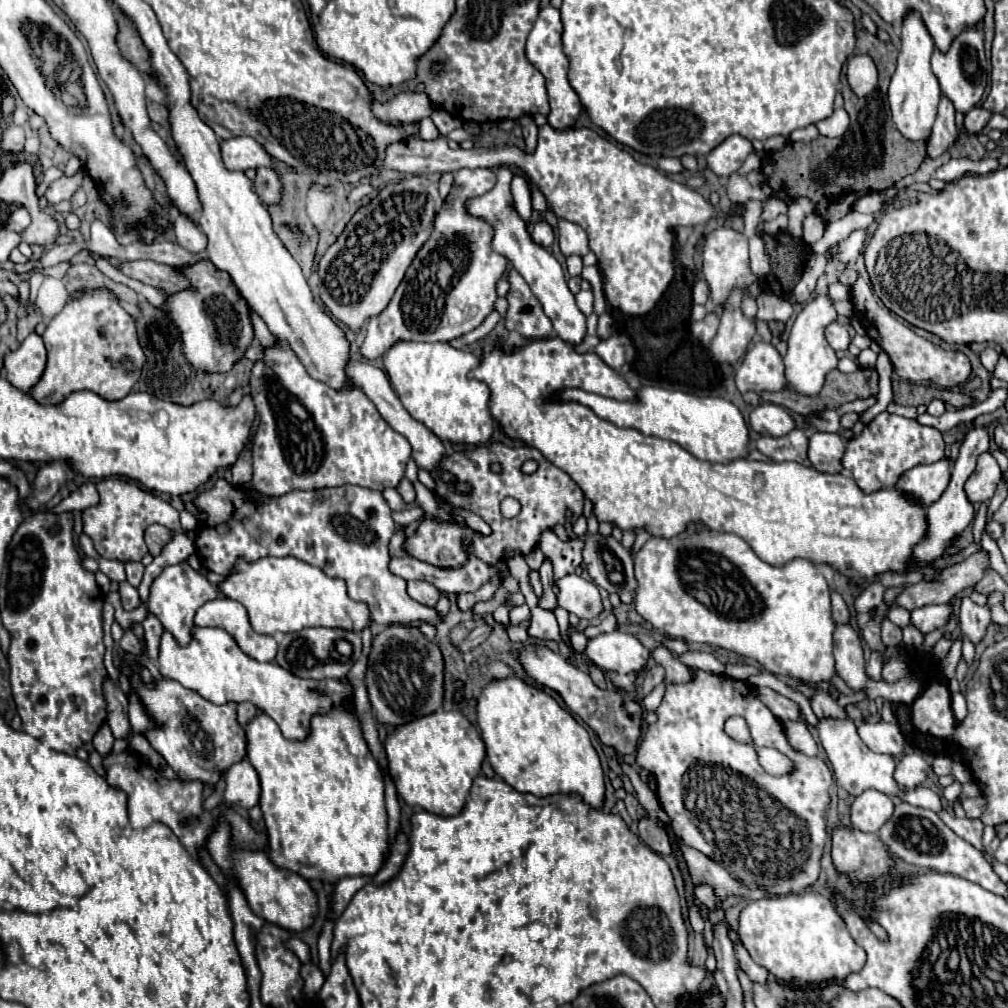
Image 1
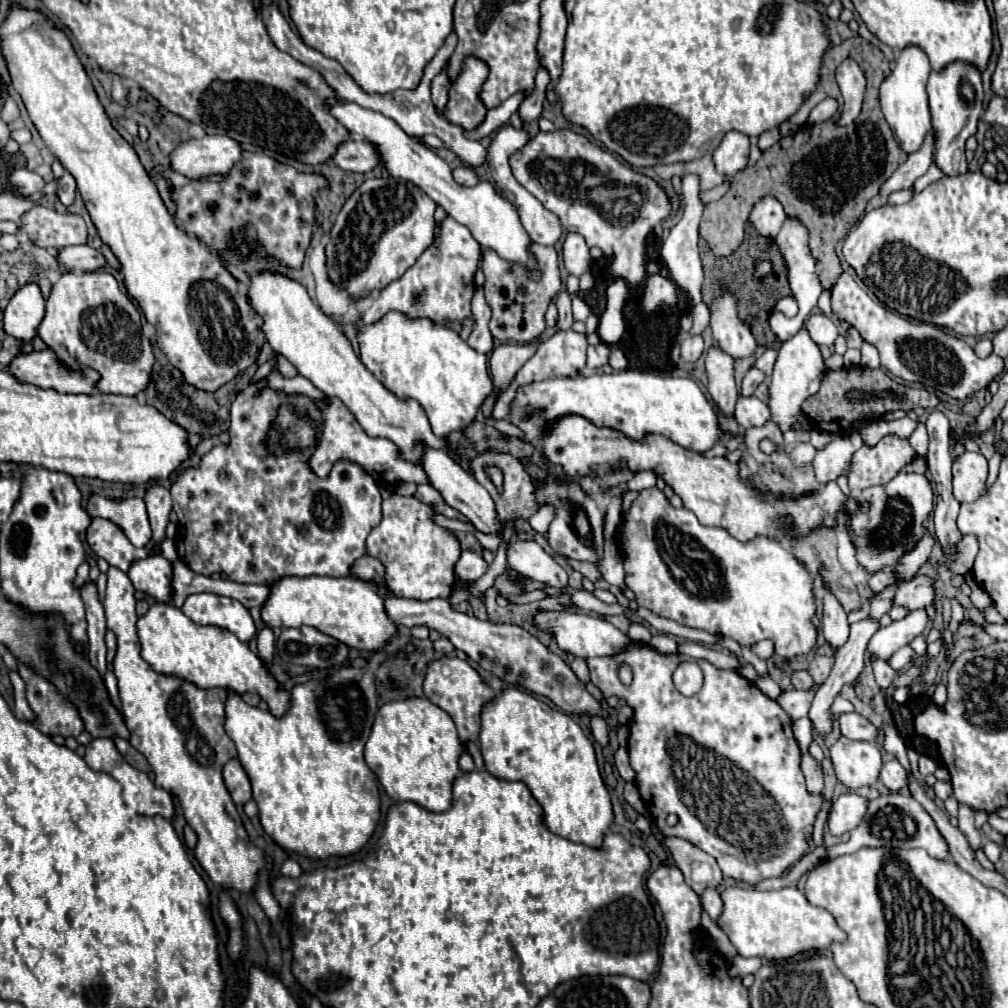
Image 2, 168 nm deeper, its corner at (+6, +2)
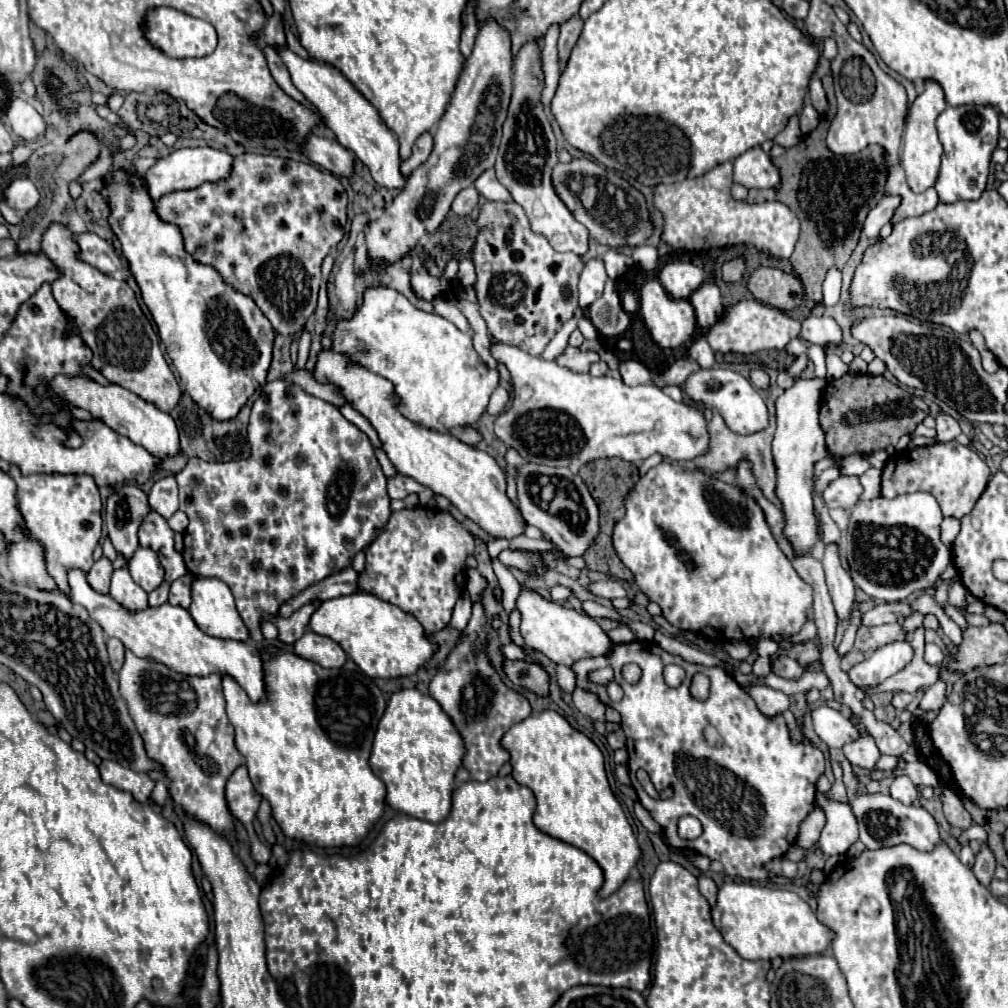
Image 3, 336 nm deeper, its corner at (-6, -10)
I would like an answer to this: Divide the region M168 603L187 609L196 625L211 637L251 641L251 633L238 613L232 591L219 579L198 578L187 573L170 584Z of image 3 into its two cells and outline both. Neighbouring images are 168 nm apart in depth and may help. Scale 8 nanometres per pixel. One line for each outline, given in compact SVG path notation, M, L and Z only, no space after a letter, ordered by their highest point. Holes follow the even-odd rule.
M187 573L170 584L168 603L189 609L192 604L192 582L193 576Z
M193 577L192 604L188 612L196 625L211 637L218 639L233 639L235 641L251 641L251 633L244 620L240 617L232 591L228 585L215 578Z

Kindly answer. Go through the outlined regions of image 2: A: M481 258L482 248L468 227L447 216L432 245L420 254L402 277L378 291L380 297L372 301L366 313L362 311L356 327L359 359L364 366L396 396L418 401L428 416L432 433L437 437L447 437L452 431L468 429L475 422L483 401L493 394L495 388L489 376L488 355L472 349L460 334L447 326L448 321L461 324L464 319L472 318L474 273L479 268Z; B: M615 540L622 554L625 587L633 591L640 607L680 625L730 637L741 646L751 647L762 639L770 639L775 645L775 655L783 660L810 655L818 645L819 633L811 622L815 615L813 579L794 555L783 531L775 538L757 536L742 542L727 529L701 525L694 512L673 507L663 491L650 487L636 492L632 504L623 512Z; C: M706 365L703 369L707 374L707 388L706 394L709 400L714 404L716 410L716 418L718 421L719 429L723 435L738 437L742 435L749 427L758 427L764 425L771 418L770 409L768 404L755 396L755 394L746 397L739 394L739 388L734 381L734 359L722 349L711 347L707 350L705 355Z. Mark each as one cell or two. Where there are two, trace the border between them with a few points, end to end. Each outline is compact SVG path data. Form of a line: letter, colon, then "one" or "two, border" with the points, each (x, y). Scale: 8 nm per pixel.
A: two, border (359, 322), (370, 324), (388, 310), (400, 310), (410, 317), (422, 316), (446, 324)
B: one
C: two, border (739, 394), (736, 397), (733, 416), (744, 430)

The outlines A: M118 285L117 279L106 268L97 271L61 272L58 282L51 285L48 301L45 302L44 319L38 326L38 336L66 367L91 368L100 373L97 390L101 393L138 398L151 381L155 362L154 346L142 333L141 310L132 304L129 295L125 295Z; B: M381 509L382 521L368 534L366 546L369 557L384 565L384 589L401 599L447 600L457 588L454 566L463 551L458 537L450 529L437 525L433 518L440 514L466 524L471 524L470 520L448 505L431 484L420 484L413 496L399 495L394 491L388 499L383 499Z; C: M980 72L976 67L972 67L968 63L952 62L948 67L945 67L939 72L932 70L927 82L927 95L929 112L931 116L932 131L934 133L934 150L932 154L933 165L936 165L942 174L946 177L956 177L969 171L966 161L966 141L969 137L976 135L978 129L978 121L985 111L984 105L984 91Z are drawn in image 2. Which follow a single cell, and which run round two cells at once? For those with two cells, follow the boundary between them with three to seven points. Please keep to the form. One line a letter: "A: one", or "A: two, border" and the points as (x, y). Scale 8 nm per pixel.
A: one
B: two, border (412, 496), (428, 503), (437, 513)
C: one

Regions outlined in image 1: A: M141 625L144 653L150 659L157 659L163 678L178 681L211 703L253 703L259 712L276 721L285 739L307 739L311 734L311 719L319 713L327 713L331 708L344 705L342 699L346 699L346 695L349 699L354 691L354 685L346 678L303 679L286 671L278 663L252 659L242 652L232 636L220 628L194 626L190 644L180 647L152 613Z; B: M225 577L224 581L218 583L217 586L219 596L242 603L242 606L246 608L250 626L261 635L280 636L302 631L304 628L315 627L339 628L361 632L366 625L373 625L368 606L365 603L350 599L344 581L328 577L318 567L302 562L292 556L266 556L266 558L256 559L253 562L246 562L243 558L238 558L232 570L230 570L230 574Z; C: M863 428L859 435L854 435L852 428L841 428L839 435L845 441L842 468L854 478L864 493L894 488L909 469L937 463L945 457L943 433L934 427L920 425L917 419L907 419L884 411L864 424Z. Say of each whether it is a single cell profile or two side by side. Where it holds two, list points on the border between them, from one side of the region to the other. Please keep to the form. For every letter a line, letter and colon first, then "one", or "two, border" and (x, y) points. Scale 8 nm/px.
A: two, border (164, 631), (159, 641), (157, 658)
B: one
C: one

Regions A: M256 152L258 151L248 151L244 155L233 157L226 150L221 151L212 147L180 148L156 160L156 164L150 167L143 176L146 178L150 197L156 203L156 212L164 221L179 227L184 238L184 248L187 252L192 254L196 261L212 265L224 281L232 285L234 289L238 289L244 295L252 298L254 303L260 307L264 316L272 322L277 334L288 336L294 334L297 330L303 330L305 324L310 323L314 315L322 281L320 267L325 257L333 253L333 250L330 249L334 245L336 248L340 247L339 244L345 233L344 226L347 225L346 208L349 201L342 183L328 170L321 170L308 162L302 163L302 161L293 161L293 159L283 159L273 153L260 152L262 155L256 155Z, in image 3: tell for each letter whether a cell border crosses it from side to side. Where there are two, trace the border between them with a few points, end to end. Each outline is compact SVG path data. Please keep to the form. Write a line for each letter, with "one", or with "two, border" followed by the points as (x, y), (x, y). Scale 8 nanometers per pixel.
A: two, border (235, 157), (228, 179), (167, 192), (155, 202)

